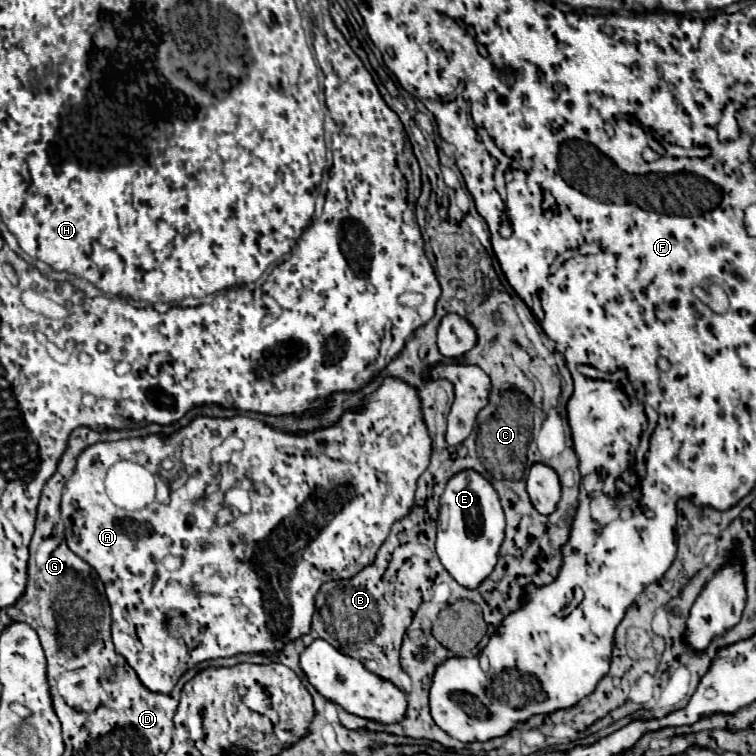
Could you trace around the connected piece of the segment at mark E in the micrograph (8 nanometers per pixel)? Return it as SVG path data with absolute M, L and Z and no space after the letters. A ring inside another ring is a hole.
M476 470L456 472L440 496L440 514L436 522L436 552L444 568L458 584L476 588L494 570L502 540L504 512L494 486Z

